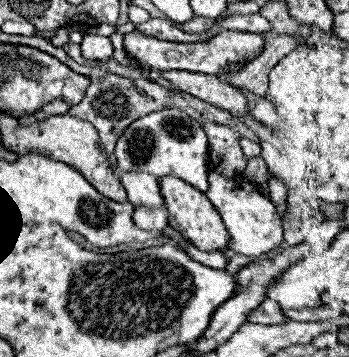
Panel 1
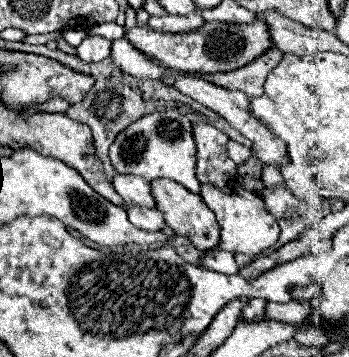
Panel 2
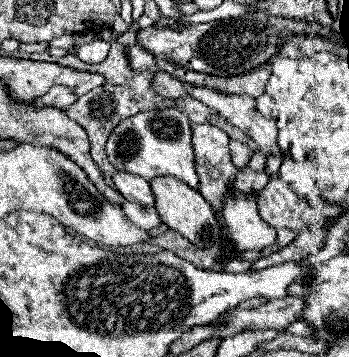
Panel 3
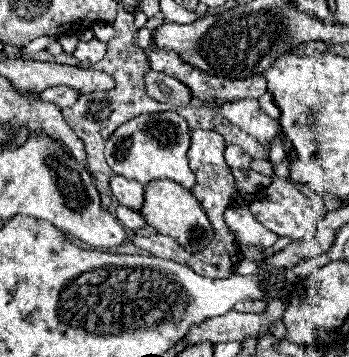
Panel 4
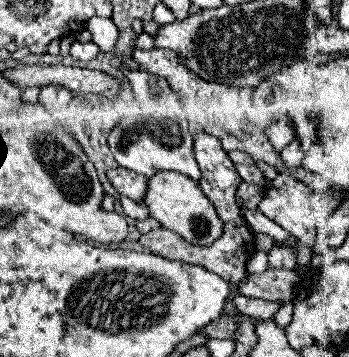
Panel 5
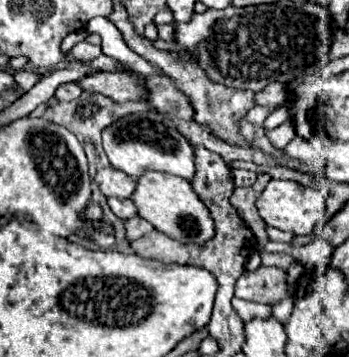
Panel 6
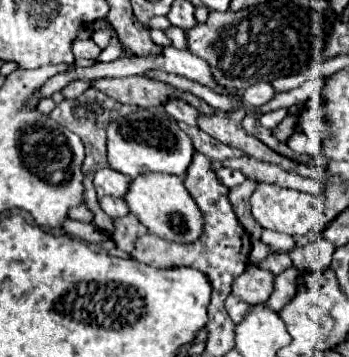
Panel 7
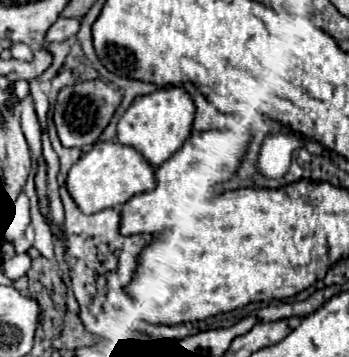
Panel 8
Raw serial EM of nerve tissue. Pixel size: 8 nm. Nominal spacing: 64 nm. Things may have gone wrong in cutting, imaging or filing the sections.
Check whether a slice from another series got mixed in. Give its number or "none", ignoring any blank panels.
8

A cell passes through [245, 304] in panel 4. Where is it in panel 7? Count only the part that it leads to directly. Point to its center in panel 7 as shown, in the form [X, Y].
[237, 309]

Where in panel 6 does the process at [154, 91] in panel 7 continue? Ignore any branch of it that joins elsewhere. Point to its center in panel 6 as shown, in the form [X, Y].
[120, 88]

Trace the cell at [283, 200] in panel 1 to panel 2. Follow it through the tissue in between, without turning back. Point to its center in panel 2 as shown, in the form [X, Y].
[272, 177]

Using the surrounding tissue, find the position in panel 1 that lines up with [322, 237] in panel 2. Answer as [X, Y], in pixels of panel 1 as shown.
[325, 242]

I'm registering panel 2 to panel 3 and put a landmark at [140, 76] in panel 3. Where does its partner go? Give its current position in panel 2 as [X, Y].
[141, 76]

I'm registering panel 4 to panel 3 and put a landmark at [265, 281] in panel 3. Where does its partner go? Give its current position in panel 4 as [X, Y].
[262, 285]

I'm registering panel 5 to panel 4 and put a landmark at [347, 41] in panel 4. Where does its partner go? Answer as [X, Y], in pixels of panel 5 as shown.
[348, 47]

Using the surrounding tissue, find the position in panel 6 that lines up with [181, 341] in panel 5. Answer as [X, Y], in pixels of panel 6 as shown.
[176, 338]

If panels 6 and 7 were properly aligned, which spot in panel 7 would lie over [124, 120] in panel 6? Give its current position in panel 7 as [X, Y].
[127, 120]

